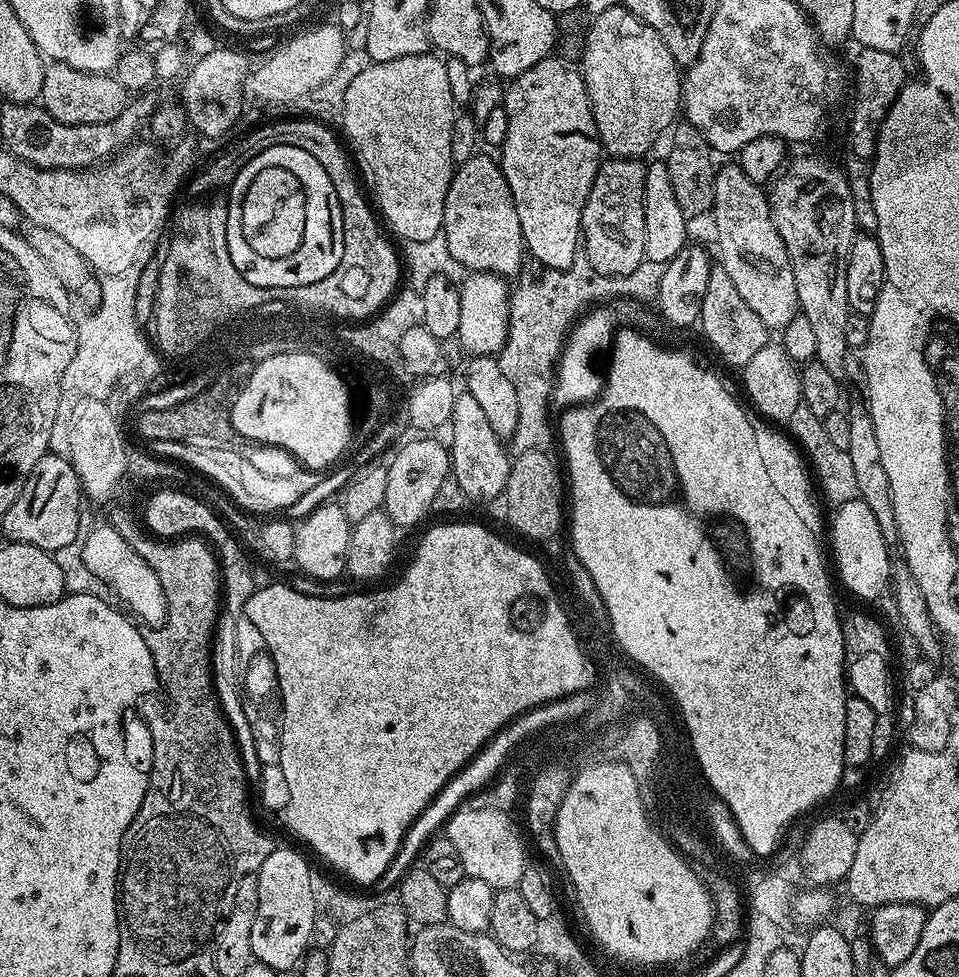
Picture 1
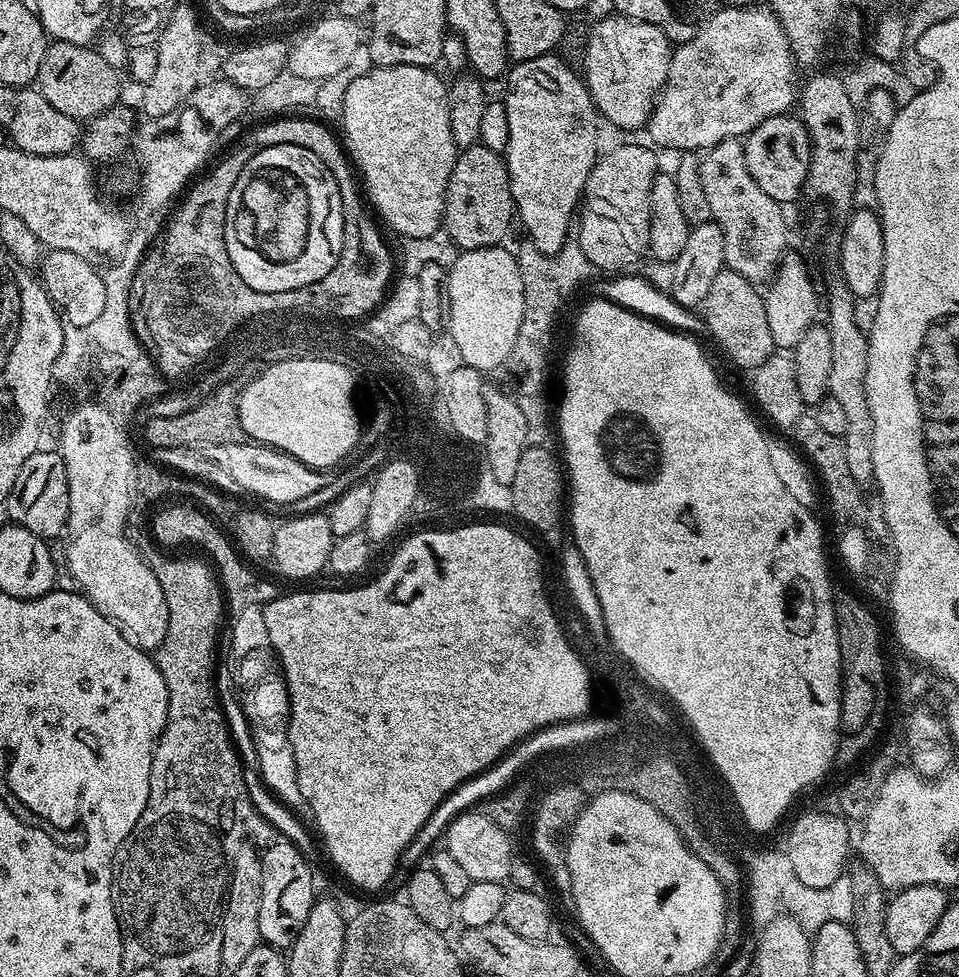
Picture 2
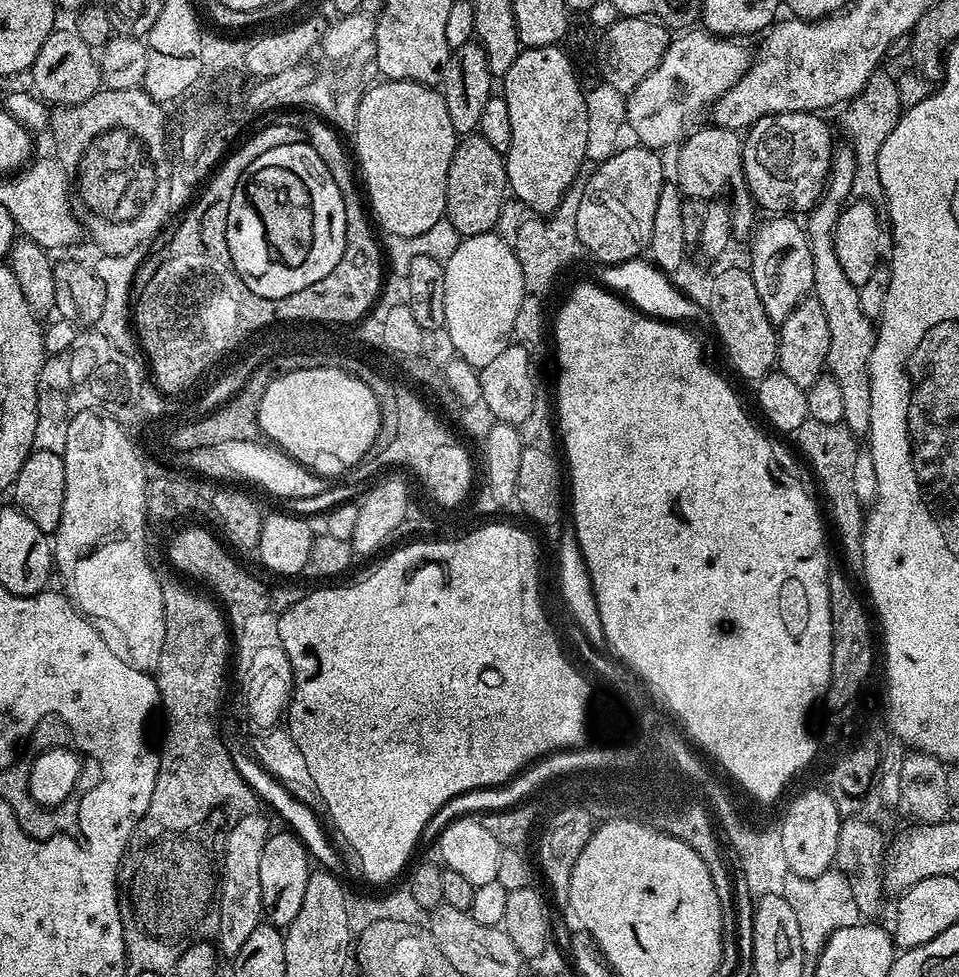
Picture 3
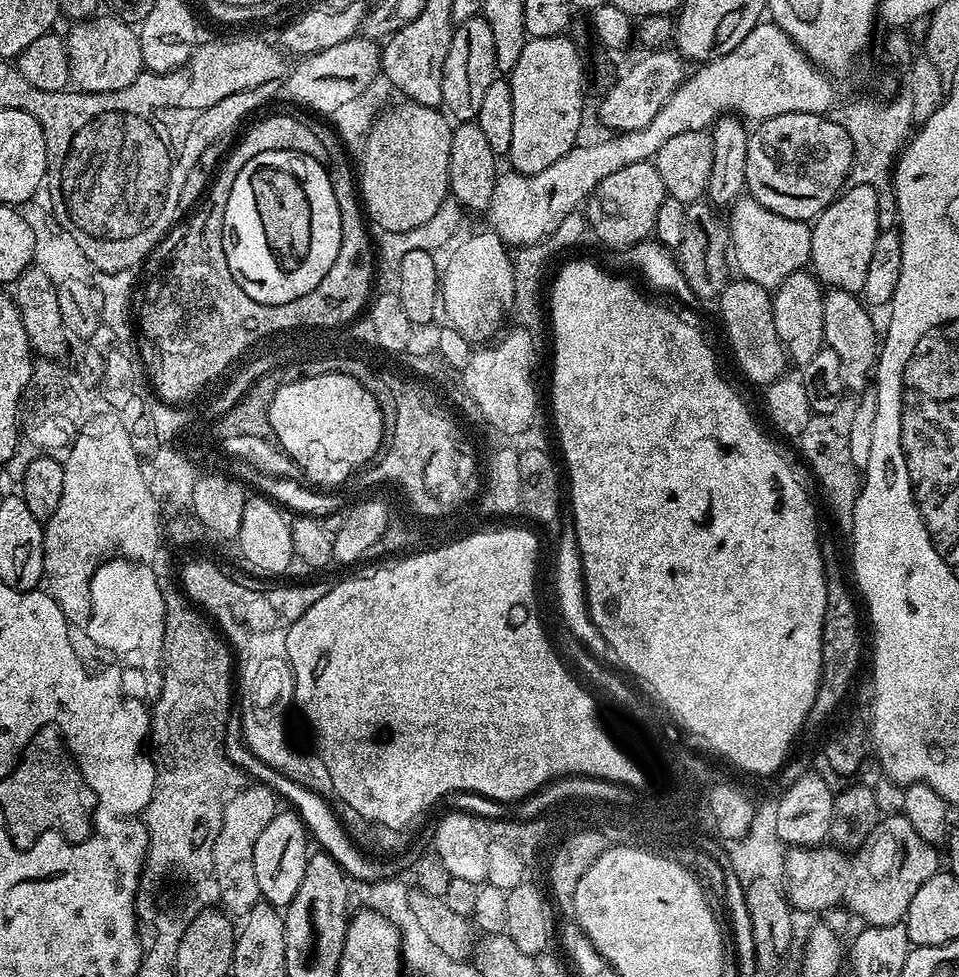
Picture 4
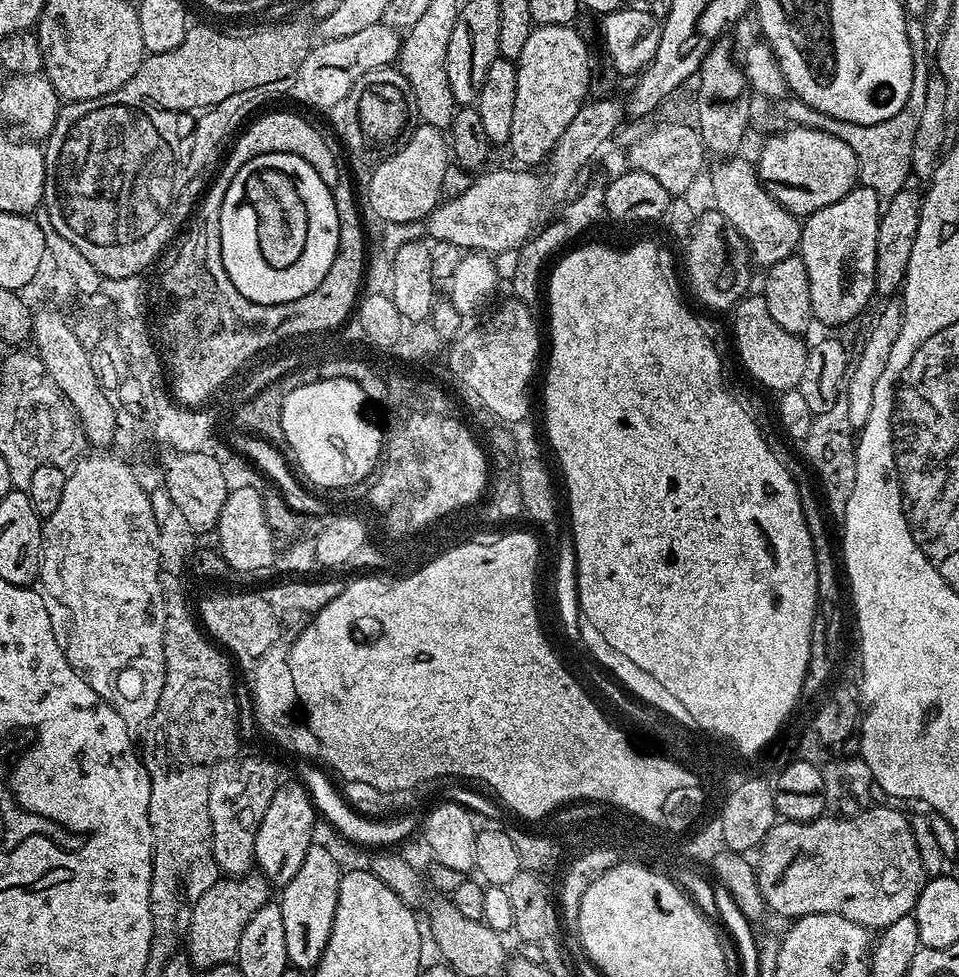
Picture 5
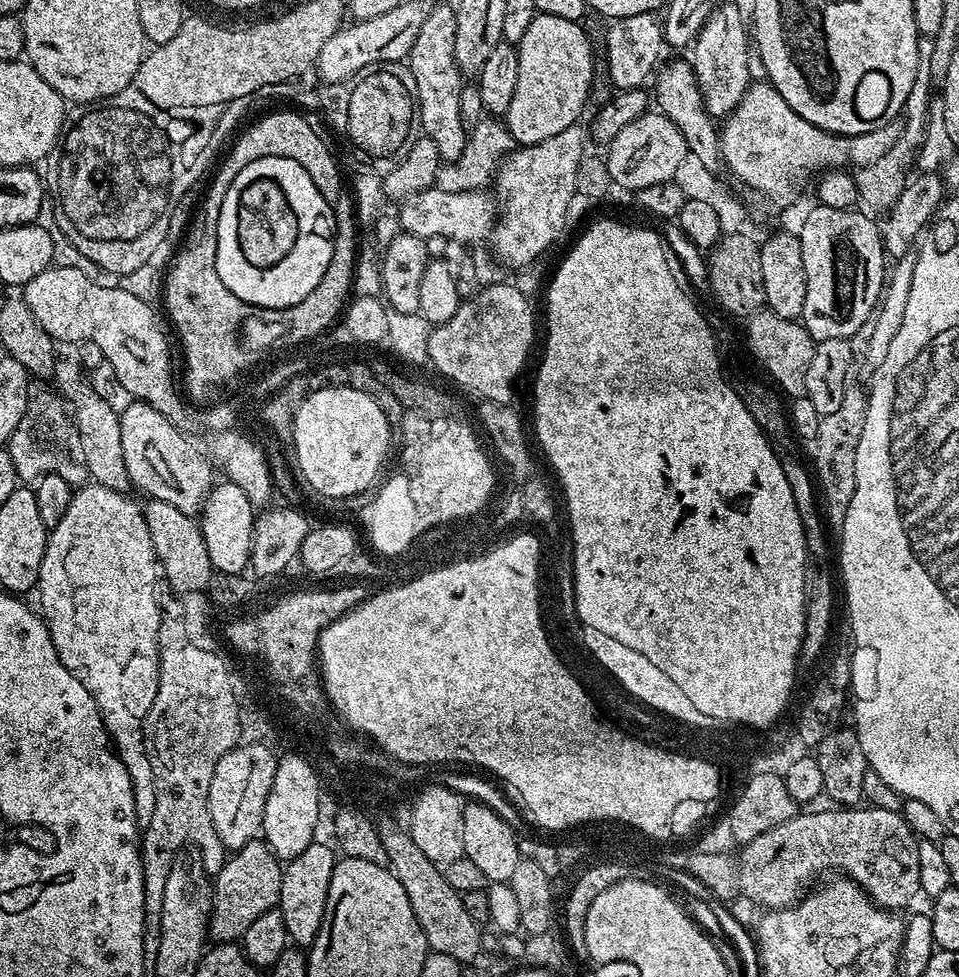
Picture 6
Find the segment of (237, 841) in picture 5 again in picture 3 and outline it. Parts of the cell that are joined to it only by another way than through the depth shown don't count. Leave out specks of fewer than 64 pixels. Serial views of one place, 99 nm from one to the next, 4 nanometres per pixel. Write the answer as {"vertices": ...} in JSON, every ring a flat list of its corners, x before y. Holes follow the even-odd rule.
{"vertices":[[249,814,237,822,228,831,222,845,222,871,219,873,220,882,220,926,215,937,214,944,221,957,234,958,238,950,242,950,243,944,250,938,260,923,264,920,264,903,262,902,262,882,258,879,258,865,262,862,262,850,264,841,270,835,268,820,261,814]]}

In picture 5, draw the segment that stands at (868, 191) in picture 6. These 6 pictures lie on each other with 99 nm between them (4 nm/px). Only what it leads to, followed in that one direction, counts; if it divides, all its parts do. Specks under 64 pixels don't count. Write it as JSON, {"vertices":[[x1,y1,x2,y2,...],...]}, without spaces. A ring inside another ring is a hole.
{"vertices":[[912,18,907,24,907,40,911,44,912,59,916,61,912,66,910,96,902,106,898,114,888,118,884,122,872,123,870,126,861,126,858,123,843,122,838,118,832,118,828,114,814,110,813,107,806,106,800,99,788,96,780,103,780,112,792,126,802,126,806,128,819,129,828,134,836,135,852,148,857,156,859,183,868,189,874,190,883,200,888,201,898,191,905,189,907,178,911,177,912,152,916,132,920,124,920,118,926,101,926,88,932,73,931,65,920,64,920,60,929,57,927,51,927,38,923,19]]}

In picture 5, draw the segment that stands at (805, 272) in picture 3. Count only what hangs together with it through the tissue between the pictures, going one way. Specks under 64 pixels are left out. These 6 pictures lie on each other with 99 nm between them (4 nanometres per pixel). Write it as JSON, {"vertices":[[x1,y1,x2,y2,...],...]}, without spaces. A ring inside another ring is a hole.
{"vertices":[[724,158,713,166,711,203,738,230,757,265,782,262,782,258,793,255,800,247,801,221,768,193,760,180,757,165,751,159,736,159,740,158]]}

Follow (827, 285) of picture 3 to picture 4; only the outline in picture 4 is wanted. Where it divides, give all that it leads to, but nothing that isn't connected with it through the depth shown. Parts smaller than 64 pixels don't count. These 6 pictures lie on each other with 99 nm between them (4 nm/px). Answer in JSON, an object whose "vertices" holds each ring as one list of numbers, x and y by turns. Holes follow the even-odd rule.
{"vertices":[[828,288,824,294,822,318,824,319,824,342,838,354,842,366,842,382,849,393,860,394,869,387,878,359,878,332,863,299,855,292,841,288]]}

